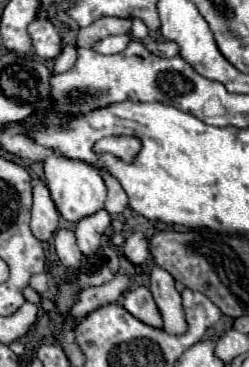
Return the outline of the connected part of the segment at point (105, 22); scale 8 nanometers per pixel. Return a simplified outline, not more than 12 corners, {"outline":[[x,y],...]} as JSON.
{"outline":[[103,16],[79,28],[77,46],[91,48],[93,42],[127,34],[131,20]]}

